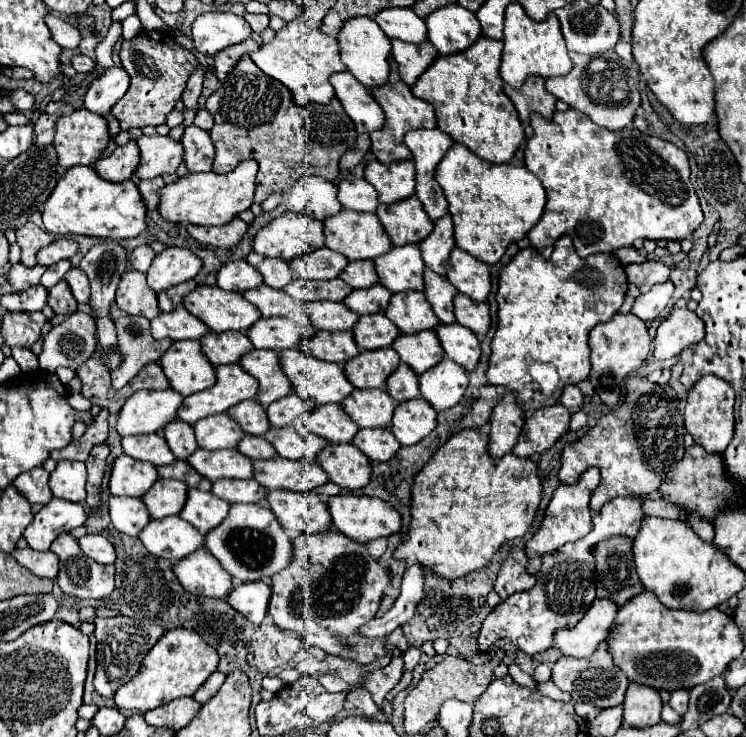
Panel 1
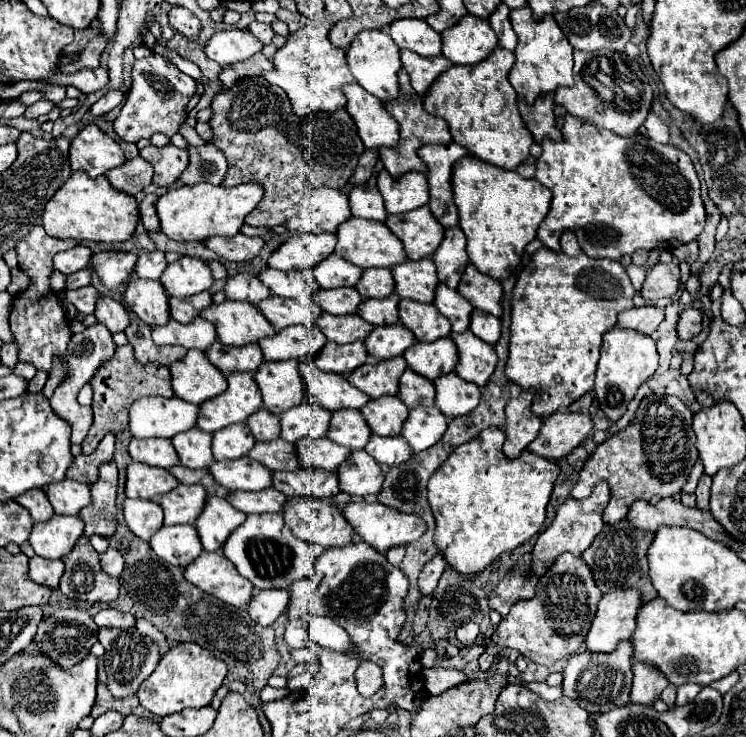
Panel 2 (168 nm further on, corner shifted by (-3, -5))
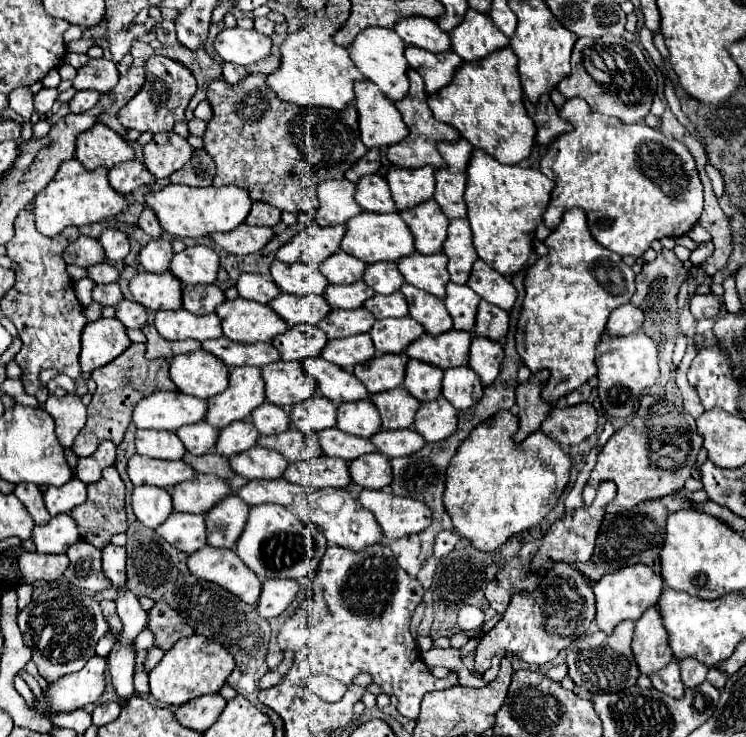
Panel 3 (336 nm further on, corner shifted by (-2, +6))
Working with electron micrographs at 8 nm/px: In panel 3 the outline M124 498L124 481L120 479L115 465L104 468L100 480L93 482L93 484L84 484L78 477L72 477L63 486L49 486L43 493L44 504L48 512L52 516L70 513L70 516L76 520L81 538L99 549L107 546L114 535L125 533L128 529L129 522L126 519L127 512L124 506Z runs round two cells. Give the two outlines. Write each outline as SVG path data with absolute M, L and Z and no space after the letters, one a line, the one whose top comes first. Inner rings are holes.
M115 465L107 466L102 471L102 476L98 482L87 484L87 500L70 511L70 516L76 520L81 538L96 548L102 549L109 544L114 535L125 533L129 522L126 519L124 498L125 485L124 481L120 479L118 469Z
M72 477L63 486L49 486L43 493L43 500L52 516L70 513L72 509L87 500L87 484L78 477Z

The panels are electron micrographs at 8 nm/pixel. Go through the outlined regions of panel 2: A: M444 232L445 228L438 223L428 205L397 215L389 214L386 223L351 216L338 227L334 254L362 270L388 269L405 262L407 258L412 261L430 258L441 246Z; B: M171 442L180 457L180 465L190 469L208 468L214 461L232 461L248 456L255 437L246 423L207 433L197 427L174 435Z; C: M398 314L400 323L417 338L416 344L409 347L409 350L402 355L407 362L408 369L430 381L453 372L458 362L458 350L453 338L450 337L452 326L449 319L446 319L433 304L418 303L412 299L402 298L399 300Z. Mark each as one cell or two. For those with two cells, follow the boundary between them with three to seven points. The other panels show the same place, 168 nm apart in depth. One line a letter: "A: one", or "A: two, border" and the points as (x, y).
A: two, border (385, 223), (400, 240), (404, 253), (408, 257)
B: two, border (212, 433), (211, 453), (214, 460)
C: two, border (449, 337), (441, 336), (431, 342), (417, 341)

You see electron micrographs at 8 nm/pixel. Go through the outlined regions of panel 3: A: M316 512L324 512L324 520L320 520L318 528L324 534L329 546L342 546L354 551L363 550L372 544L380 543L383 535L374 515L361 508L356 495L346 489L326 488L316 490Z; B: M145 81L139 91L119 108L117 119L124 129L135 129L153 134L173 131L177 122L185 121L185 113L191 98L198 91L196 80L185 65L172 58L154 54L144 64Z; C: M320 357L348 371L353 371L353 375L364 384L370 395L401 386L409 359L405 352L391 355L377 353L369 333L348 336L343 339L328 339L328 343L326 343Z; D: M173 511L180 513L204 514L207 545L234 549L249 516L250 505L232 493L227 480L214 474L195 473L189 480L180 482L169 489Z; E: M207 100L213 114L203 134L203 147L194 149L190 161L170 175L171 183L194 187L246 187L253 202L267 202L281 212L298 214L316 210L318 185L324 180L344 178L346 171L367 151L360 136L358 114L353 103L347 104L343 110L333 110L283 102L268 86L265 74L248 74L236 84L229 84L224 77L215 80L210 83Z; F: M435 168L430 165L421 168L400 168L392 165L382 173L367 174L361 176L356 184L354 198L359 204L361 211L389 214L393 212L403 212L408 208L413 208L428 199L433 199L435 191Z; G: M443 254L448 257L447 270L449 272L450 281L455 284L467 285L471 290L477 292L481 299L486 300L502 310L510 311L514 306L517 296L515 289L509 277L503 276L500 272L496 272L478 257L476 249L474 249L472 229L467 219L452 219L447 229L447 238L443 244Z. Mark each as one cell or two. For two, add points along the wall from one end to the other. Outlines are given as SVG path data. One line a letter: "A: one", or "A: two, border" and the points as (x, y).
A: one
B: one
C: two, border (377, 354), (370, 359), (357, 363), (352, 368), (353, 370)
D: two, border (231, 493), (228, 493), (216, 502), (204, 514)
E: two, border (203, 146), (203, 149), (215, 164), (212, 184)
F: two, border (383, 173), (390, 192), (397, 210)
G: two, border (479, 257), (471, 266), (466, 284)

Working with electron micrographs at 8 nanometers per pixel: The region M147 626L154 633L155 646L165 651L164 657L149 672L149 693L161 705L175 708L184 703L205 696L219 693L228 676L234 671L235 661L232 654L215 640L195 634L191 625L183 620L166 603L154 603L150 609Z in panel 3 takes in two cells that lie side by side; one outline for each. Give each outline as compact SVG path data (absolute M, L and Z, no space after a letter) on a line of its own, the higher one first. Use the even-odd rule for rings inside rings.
M154 603L147 615L147 626L156 638L155 646L164 651L172 648L178 640L195 634L191 625L166 603Z
M190 635L178 640L172 648L165 651L162 660L150 670L149 693L161 705L175 708L193 698L219 693L234 668L234 658L222 644L205 638L204 635Z

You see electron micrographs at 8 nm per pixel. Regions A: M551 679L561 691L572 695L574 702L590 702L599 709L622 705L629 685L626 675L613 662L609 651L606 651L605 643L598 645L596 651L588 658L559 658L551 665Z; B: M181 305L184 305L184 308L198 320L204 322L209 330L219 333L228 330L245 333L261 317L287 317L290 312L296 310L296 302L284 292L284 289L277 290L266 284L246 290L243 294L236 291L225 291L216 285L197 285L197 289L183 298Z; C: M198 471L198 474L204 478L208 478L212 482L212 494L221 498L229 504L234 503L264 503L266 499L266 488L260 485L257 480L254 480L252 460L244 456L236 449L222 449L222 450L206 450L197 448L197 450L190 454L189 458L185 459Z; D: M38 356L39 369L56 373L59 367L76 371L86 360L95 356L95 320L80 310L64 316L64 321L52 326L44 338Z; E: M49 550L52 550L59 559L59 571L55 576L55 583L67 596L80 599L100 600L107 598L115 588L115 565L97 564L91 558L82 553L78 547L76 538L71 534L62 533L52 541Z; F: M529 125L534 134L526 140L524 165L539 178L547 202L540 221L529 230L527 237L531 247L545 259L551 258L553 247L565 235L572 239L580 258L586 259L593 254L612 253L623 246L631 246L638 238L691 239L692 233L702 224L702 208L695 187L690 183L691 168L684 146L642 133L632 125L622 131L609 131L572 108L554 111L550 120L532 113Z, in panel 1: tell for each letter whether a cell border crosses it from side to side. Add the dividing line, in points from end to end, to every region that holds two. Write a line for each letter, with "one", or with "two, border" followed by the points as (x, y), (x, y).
A: one
B: two, border (243, 294), (253, 305), (262, 316)
C: two, border (252, 477), (224, 477), (217, 479), (213, 483)
D: one
E: one
F: one

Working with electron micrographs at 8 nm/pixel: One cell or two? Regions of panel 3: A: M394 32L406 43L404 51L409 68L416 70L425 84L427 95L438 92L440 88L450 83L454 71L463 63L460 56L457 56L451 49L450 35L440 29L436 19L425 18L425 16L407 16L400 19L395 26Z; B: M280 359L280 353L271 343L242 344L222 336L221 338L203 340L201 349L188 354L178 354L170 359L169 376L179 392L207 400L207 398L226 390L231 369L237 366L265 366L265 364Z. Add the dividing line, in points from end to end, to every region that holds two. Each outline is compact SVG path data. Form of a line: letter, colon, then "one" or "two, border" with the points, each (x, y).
A: two, border (407, 45), (415, 45), (433, 53), (451, 49)
B: two, border (201, 349), (210, 351), (230, 369)

